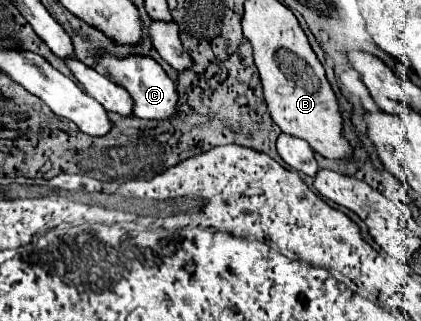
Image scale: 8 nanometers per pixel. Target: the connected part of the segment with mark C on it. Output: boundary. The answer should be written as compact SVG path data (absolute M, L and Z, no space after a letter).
M99 51L95 55L95 69L105 71L113 83L117 83L119 87L125 87L125 91L129 91L129 97L133 99L133 113L137 117L169 119L175 115L175 103L177 103L175 83L167 77L163 67L149 55L117 57L109 51Z

